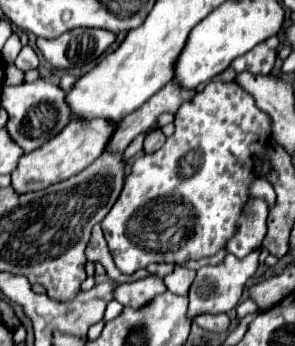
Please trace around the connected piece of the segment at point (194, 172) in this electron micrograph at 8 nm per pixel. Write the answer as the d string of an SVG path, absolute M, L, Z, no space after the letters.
M213 80L203 92L197 92L191 102L185 102L175 114L175 134L167 138L161 150L135 158L115 206L101 222L117 268L123 274L133 274L149 264L183 264L223 250L229 238L235 236L237 220L245 204L251 200L251 184L257 178L267 178L273 170L267 160L261 160L261 156L267 154L269 138L269 114L263 114L263 110L255 106L255 100L251 100L251 94L247 94L237 82Z

